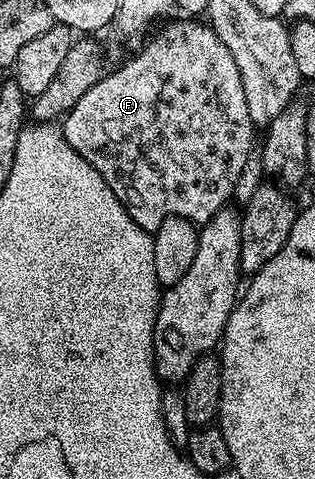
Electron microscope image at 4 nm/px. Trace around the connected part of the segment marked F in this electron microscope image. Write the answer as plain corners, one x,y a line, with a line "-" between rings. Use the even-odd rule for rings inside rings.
197,19
181,20
185,21
175,21
162,33
155,34
126,65
119,66
114,73
113,70
106,72
101,81
86,91
83,99
79,99
79,103
75,103
75,107
69,110
63,118
67,143
71,143
71,147
75,147
75,151
79,151
79,155
87,159
87,163
91,163
91,167
95,167
95,171
99,171
103,179
107,179
107,187
115,191
127,215
131,215
131,219
135,219
135,223
139,223
141,229
155,231
153,233
155,275
162,287
179,283
179,279
187,275
187,267
191,267
191,262
195,259
195,247
199,247
198,227
207,224
220,209
230,204
235,191
235,183
239,183
239,174
243,171
243,163
247,163
247,159
254,152
255,126
247,111
247,95
243,95
243,79
239,79
239,67
235,67
235,59
231,59
231,51
227,51
227,47
219,43
219,35
215,35
215,31
210,29
208,24
201,22
200,25
197,22
200,20

